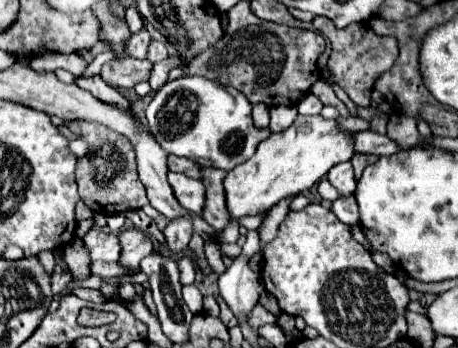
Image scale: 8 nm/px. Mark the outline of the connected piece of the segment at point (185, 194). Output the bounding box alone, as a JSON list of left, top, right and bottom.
[168,172,204,214]

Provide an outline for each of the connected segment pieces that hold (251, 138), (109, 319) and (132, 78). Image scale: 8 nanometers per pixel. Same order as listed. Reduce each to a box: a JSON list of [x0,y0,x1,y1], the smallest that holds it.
[[146,76,270,170],[78,308,114,326],[104,58,152,88]]

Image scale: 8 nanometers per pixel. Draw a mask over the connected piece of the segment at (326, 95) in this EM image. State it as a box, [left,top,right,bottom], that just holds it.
[310,80,348,116]

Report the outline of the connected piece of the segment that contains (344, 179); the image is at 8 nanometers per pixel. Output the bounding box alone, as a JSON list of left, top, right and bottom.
[328,162,356,196]

